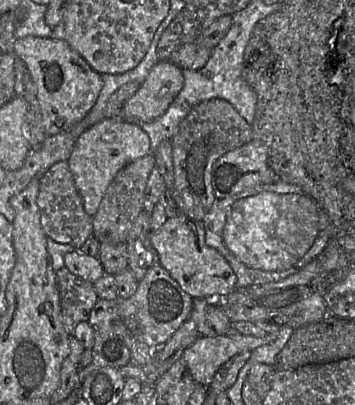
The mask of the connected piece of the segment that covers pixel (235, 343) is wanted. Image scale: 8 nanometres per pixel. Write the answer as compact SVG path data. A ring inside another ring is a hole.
M267 333L265 337L242 334L226 334L215 337L199 336L184 351L182 358L185 360L195 383L208 387L219 368L233 356L242 352L252 352L259 346L273 342L276 337L276 333Z

